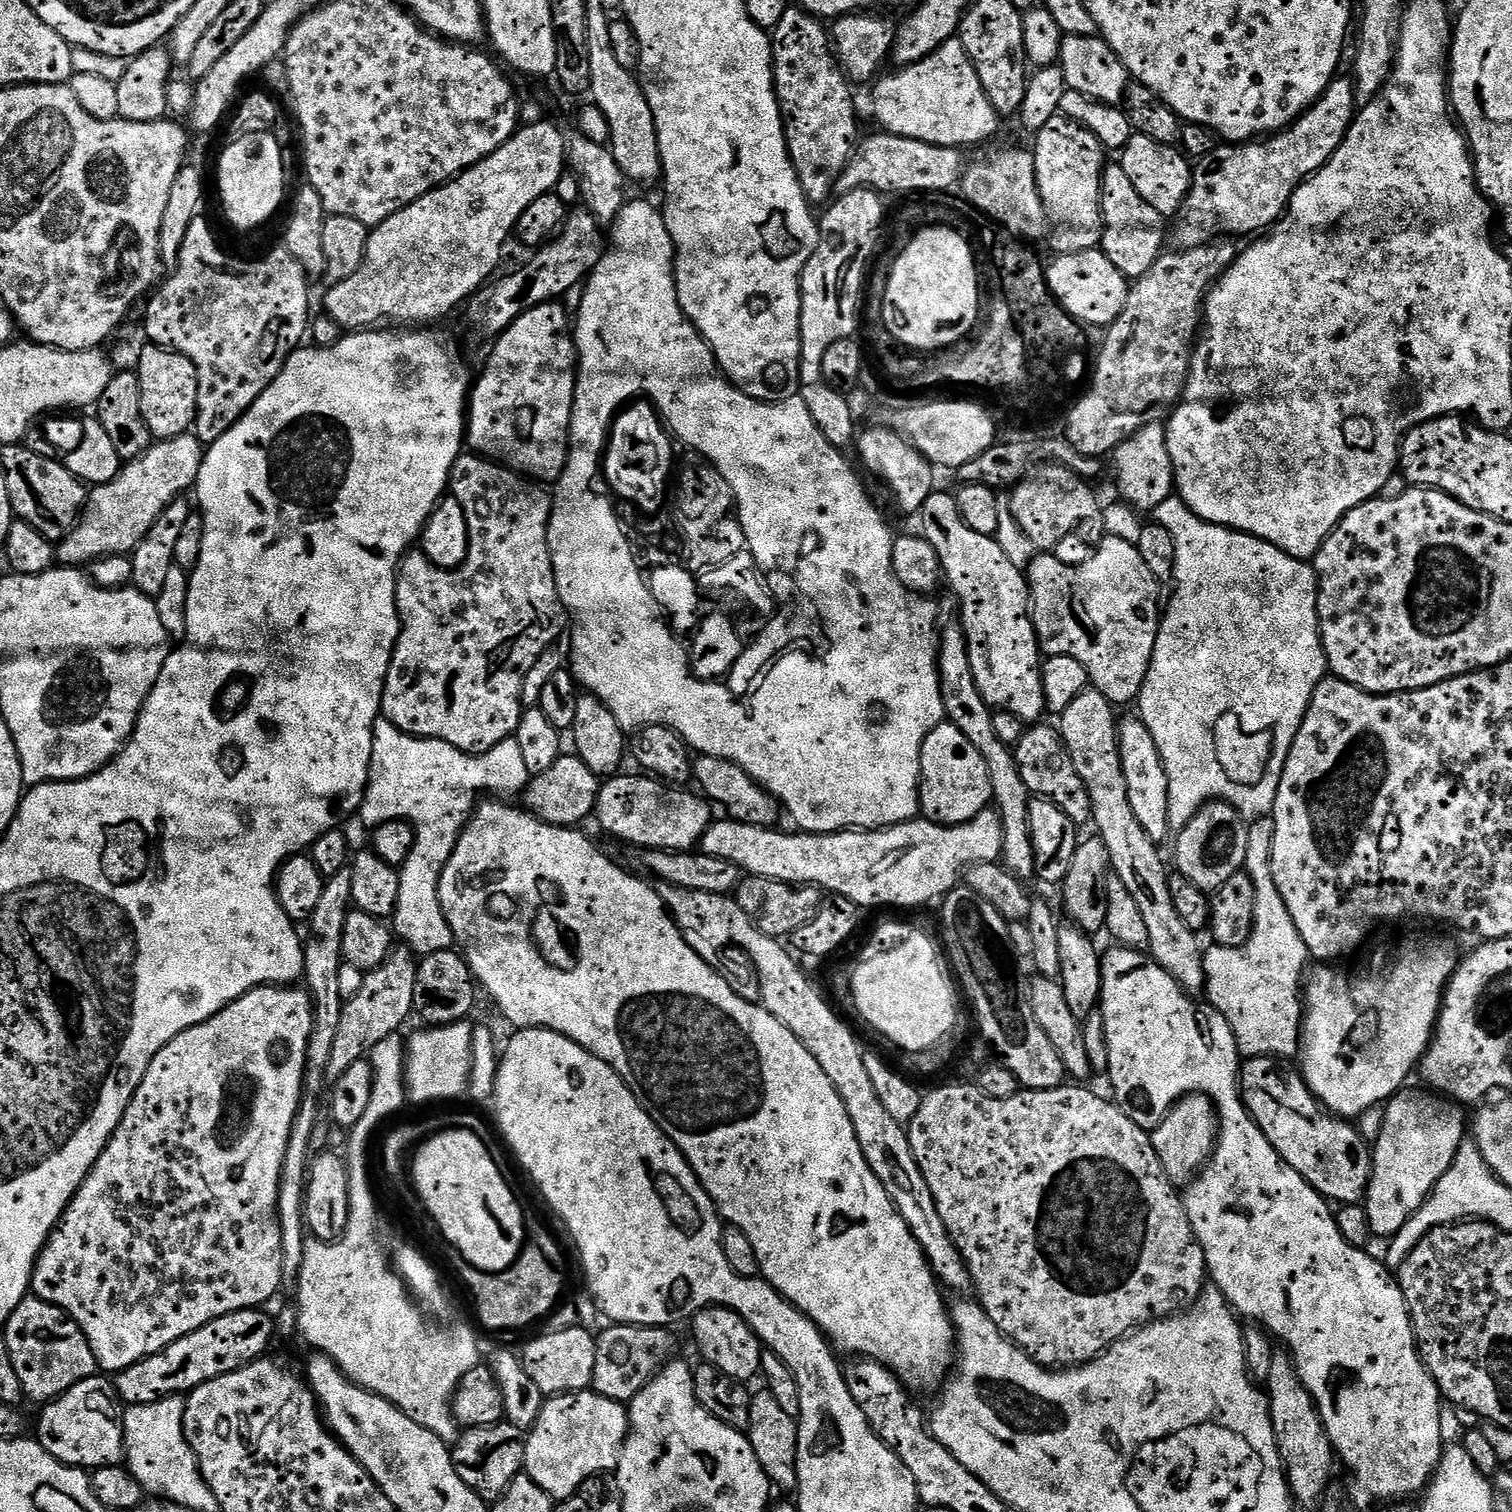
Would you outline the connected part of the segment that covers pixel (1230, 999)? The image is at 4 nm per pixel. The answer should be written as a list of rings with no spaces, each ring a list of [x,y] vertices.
[[[1271,815],[1253,819],[1248,825],[1246,862],[1243,871],[1254,882],[1254,920],[1252,936],[1241,948],[1209,947],[1204,953],[1204,987],[1215,1011],[1230,1026],[1241,1057],[1270,1056],[1288,1058],[1301,1051],[1304,1005],[1302,985],[1304,967],[1310,964],[1308,947],[1278,894],[1272,869],[1274,822]]]

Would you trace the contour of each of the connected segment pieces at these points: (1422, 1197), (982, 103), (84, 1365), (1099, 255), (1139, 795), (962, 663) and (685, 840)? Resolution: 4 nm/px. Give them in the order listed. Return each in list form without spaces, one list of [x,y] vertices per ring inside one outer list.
[[[1408,1088],[1400,1092],[1384,1108],[1384,1125],[1372,1148],[1372,1180],[1368,1184],[1366,1207],[1373,1237],[1391,1238],[1428,1201],[1434,1186],[1450,1170],[1458,1154],[1458,1146],[1466,1139],[1466,1120],[1453,1101],[1432,1090]]]
[[[953,38],[947,40],[943,46],[937,52],[931,52],[924,60],[920,60],[917,64],[905,64],[899,70],[892,70],[887,74],[881,75],[879,79],[871,85],[872,88],[872,112],[876,115],[876,120],[881,124],[885,133],[893,136],[901,136],[902,138],[914,138],[918,142],[926,142],[927,144],[936,144],[937,146],[946,146],[947,148],[963,149],[964,144],[980,144],[983,140],[988,140],[996,132],[996,123],[998,123],[998,117],[994,106],[990,104],[990,98],[986,98],[986,94],[982,90],[982,82],[978,82],[978,74],[974,70],[972,65],[972,59],[966,54],[964,44],[959,38]]]
[[[31,1294],[10,1314],[10,1318],[2,1325],[2,1338],[6,1342],[6,1350],[10,1350],[10,1358],[14,1362],[14,1371],[18,1374],[18,1382],[22,1382],[22,1390],[29,1401],[37,1400],[43,1406],[49,1400],[57,1400],[70,1386],[82,1382],[86,1378],[97,1375],[98,1365],[94,1358],[94,1350],[90,1350],[90,1342],[86,1342],[86,1334],[58,1306],[45,1300],[39,1300]]]
[[[1091,248],[1085,252],[1069,252],[1055,257],[1053,264],[1047,265],[1048,285],[1056,295],[1056,301],[1064,307],[1081,325],[1113,324],[1122,314],[1126,306],[1126,298],[1130,291],[1130,281],[1127,276],[1110,262],[1110,258],[1102,250]]]
[[[1121,719],[1118,724],[1120,734],[1120,757],[1122,770],[1126,774],[1126,786],[1130,790],[1130,806],[1134,810],[1138,823],[1157,846],[1170,835],[1168,827],[1168,779],[1162,758],[1158,754],[1158,746],[1154,746],[1154,738],[1150,738],[1150,730],[1146,730],[1144,721]]]
[[[959,619],[943,621],[940,633],[940,689],[944,699],[944,715],[947,723],[958,726],[974,747],[978,754],[986,758],[986,770],[990,774],[990,786],[992,787],[992,799],[995,811],[1000,813],[1004,838],[1002,848],[1003,867],[1007,868],[1017,880],[1021,882],[1031,881],[1036,874],[1036,859],[1034,858],[1034,846],[1030,834],[1030,822],[1028,821],[1028,806],[1030,793],[1026,782],[1022,782],[1022,774],[1016,765],[1016,757],[1013,749],[1004,745],[1002,737],[996,733],[996,724],[992,721],[993,709],[982,698],[978,686],[974,682],[974,674],[968,657],[968,636],[964,633],[964,625]]]
[[[617,774],[607,781],[600,789],[600,799],[596,806],[596,811],[594,813],[595,819],[600,819],[600,824],[609,832],[612,836],[617,836],[620,840],[625,840],[628,844],[637,844],[635,847],[637,849],[643,850],[645,848],[659,848],[661,850],[671,850],[674,852],[687,852],[689,850],[695,849],[699,845],[700,840],[704,837],[707,830],[714,823],[714,815],[712,816],[712,811],[714,811],[713,805],[709,803],[703,795],[697,794],[695,791],[684,792],[688,790],[681,790],[676,786],[665,786],[659,779],[649,778],[647,775],[639,774],[640,776],[624,776],[625,774]]]

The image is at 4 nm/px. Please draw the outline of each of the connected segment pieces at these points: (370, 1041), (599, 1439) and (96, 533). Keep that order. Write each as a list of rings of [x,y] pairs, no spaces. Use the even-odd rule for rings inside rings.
[[[400,946],[393,951],[382,966],[367,973],[362,990],[354,998],[343,1001],[341,1022],[334,1037],[333,1050],[330,1053],[327,1079],[335,1082],[354,1066],[354,1062],[365,1059],[382,1038],[390,1038],[401,1031],[400,1027],[414,1012],[414,982],[416,981],[417,961],[414,953],[407,946]]]
[[[595,1390],[565,1394],[545,1399],[538,1422],[527,1433],[524,1441],[524,1472],[550,1494],[553,1501],[563,1502],[575,1497],[576,1492],[591,1476],[599,1472],[615,1473],[629,1430],[628,1410],[617,1400],[598,1395]]]
[[[195,435],[175,436],[172,440],[153,443],[145,456],[127,461],[121,467],[120,475],[115,476],[109,484],[95,485],[89,491],[88,503],[84,505],[76,528],[59,541],[59,563],[64,566],[88,566],[108,556],[123,556],[135,552],[136,547],[142,542],[142,538],[146,538],[146,534],[152,529],[154,522],[159,520],[160,515],[176,500],[181,499],[187,488],[189,491],[195,485],[204,461],[205,451],[205,445],[201,444]]]

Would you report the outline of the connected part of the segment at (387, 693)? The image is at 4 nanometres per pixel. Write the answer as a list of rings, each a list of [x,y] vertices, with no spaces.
[[[461,454],[452,467],[450,492],[454,499],[464,507],[468,523],[468,557],[458,568],[451,570],[439,568],[423,551],[412,550],[400,561],[396,573],[396,609],[400,615],[400,637],[392,655],[392,665],[388,671],[388,681],[384,687],[383,719],[389,720],[398,730],[411,736],[421,736],[423,740],[441,740],[470,755],[482,755],[498,746],[508,737],[515,737],[516,727],[520,724],[522,690],[526,676],[534,670],[534,662],[542,658],[546,649],[561,639],[564,632],[566,609],[556,585],[556,575],[552,569],[552,551],[548,548],[548,527],[552,517],[552,496],[549,489],[525,478],[511,468],[497,464],[483,456]]]

